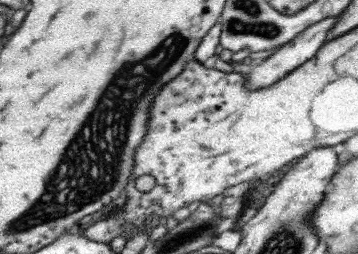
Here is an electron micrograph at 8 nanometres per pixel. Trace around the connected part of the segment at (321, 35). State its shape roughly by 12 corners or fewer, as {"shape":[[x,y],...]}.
{"shape":[[338,16],[310,26],[243,74],[266,88],[308,62],[326,44]]}

